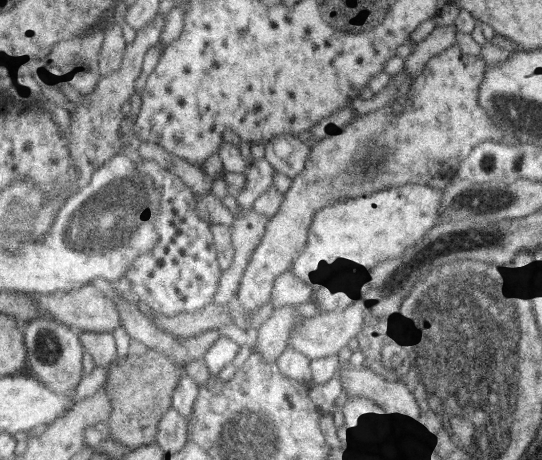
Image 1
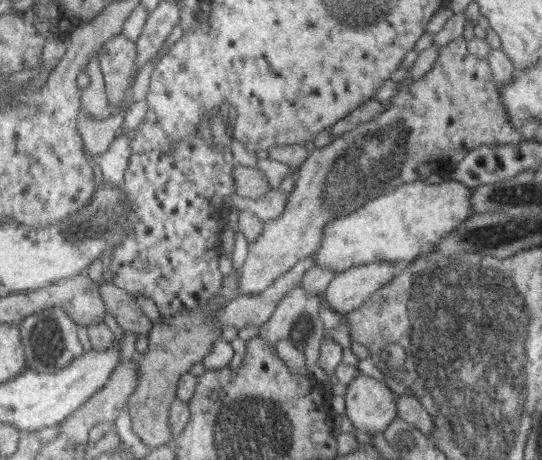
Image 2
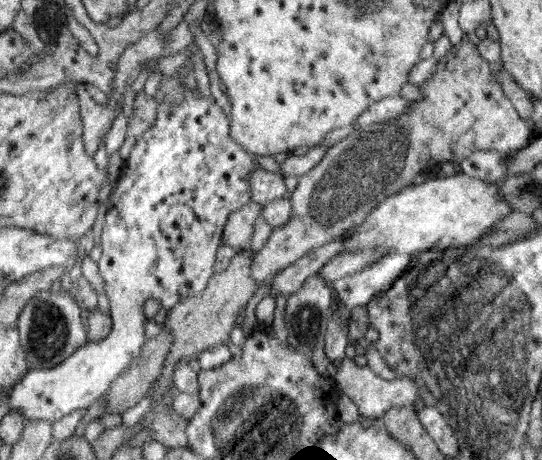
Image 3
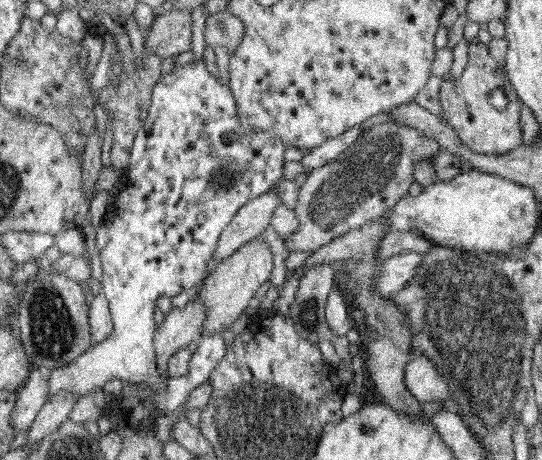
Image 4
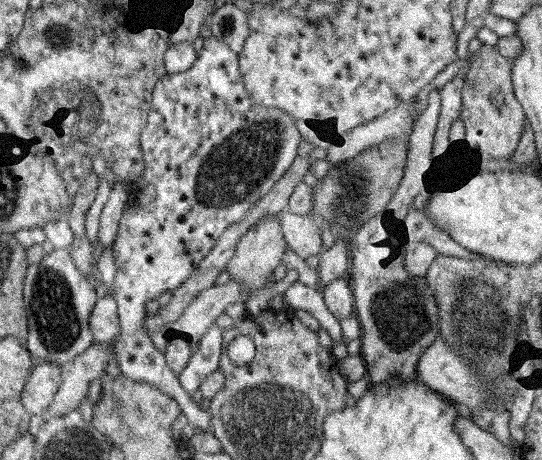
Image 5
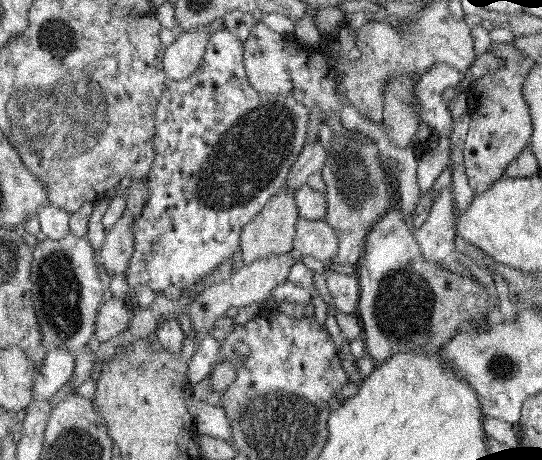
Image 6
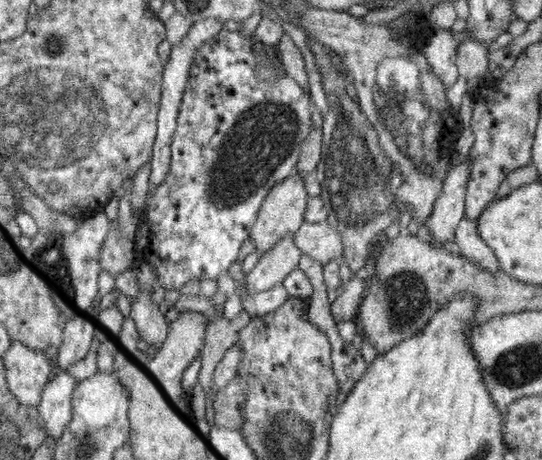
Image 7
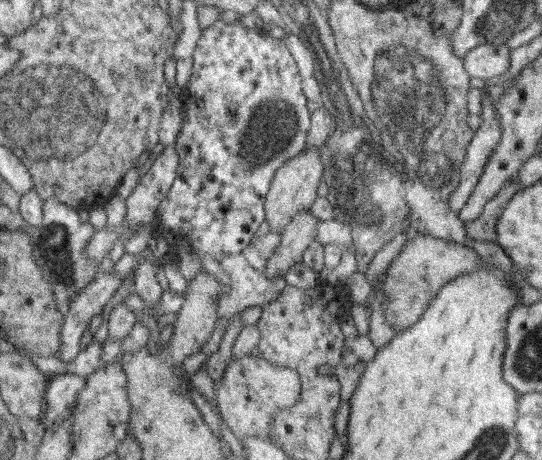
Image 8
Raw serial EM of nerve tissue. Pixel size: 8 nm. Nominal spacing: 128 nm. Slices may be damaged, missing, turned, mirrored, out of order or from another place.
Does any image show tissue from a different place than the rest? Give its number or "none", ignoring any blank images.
none

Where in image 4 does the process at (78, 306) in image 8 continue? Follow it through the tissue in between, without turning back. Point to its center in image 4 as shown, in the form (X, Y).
(31, 400)

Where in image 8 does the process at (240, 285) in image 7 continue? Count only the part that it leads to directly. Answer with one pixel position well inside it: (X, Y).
(301, 232)

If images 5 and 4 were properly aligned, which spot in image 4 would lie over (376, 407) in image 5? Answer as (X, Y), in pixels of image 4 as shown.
(376, 407)

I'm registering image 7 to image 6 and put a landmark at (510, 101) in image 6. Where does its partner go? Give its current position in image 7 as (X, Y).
(508, 103)

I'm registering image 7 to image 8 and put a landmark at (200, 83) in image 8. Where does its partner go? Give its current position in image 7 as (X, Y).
(197, 87)

